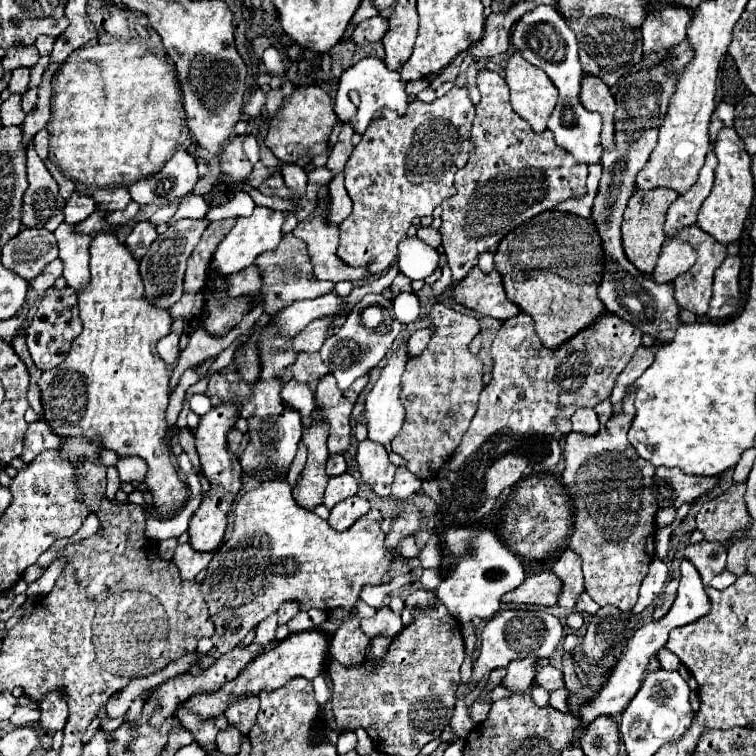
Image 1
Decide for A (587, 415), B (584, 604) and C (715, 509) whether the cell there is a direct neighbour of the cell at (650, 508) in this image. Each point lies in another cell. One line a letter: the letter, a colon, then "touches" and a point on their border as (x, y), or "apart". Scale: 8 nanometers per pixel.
A: touches (586, 433)
B: touches (592, 599)
C: apart

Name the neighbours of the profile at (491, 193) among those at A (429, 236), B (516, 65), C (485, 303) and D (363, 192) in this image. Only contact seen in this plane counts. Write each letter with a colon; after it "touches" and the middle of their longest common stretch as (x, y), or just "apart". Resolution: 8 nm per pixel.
A: touches (440, 236)
B: touches (517, 113)
C: touches (466, 275)
D: touches (467, 158)

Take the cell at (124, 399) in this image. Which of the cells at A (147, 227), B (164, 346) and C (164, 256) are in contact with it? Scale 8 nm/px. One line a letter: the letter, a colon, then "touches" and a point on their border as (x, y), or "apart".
A: touches (131, 251)
B: touches (158, 341)
C: touches (144, 290)

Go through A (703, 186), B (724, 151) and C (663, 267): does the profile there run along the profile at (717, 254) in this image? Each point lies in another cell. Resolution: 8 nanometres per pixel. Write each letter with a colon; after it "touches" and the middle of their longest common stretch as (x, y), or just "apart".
A: touches (681, 228)
B: touches (709, 235)
C: touches (694, 252)

